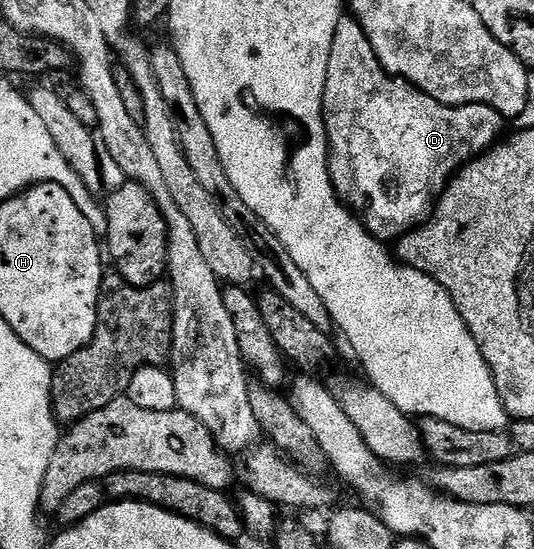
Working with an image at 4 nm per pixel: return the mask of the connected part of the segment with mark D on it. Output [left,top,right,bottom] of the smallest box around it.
[322,18,506,242]

